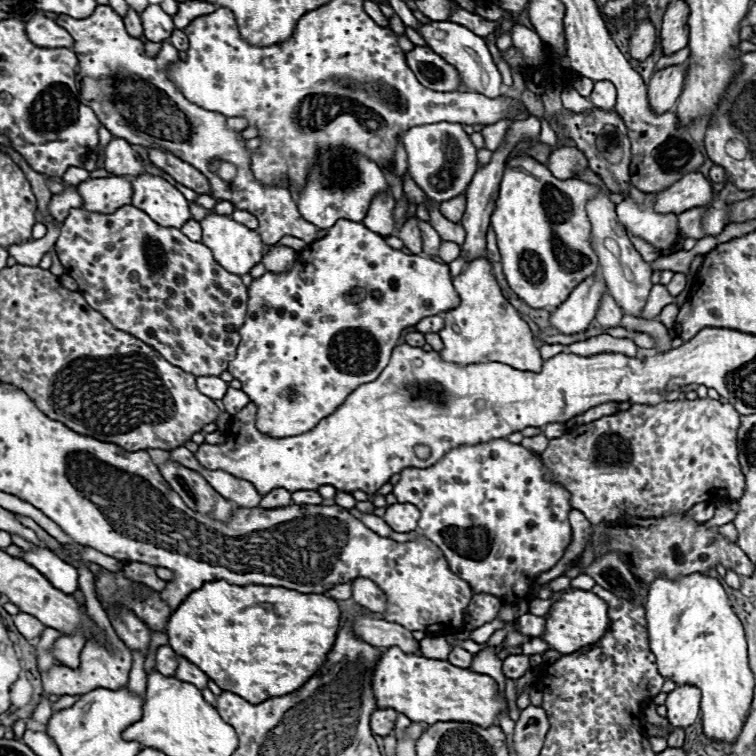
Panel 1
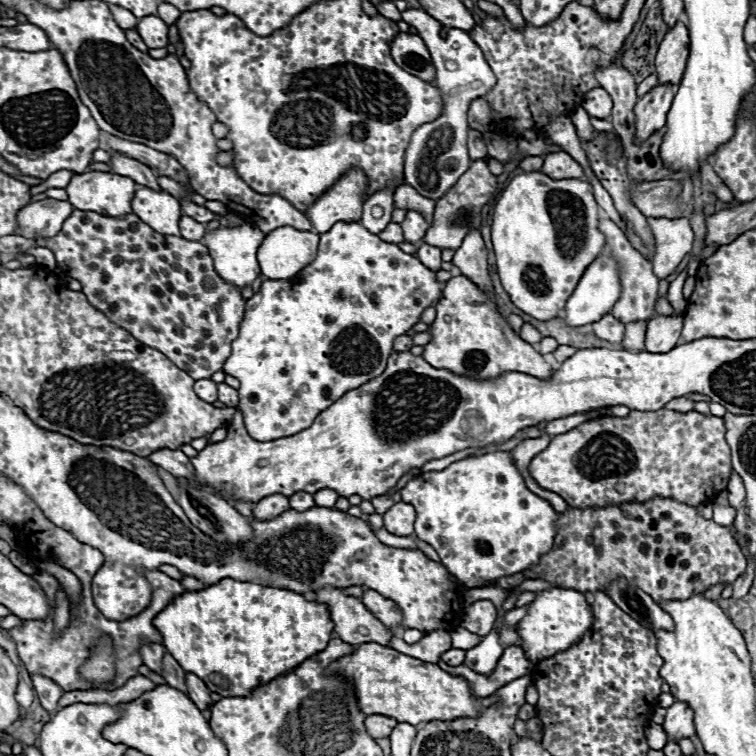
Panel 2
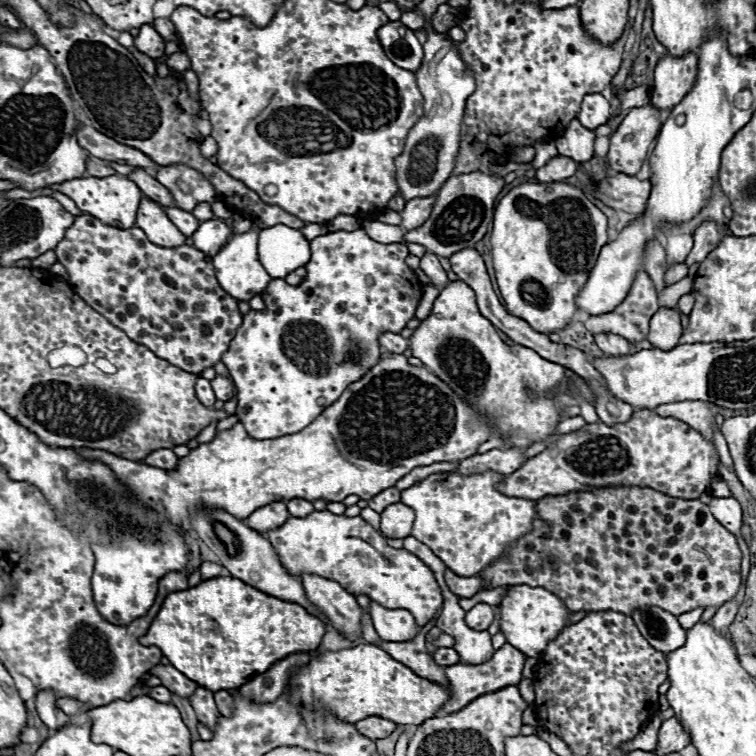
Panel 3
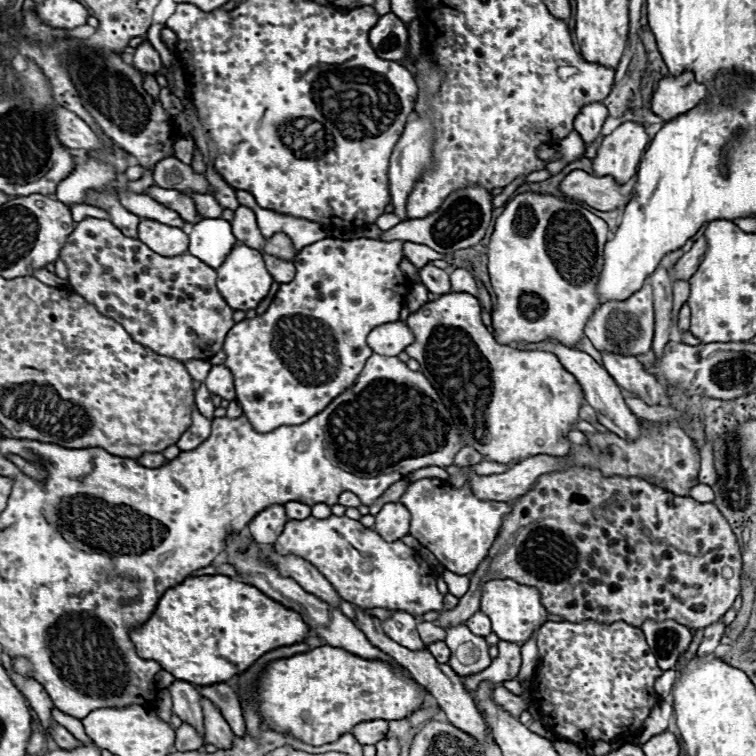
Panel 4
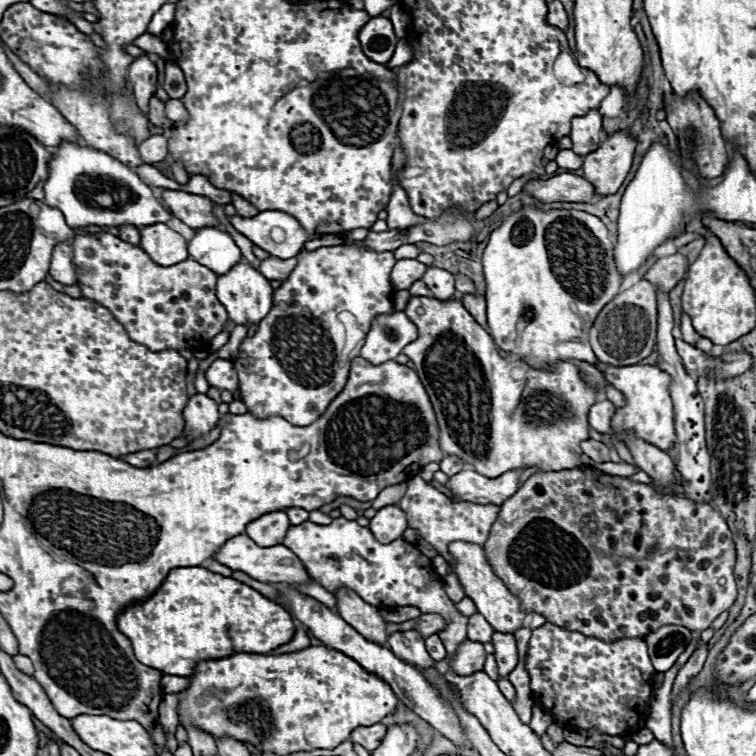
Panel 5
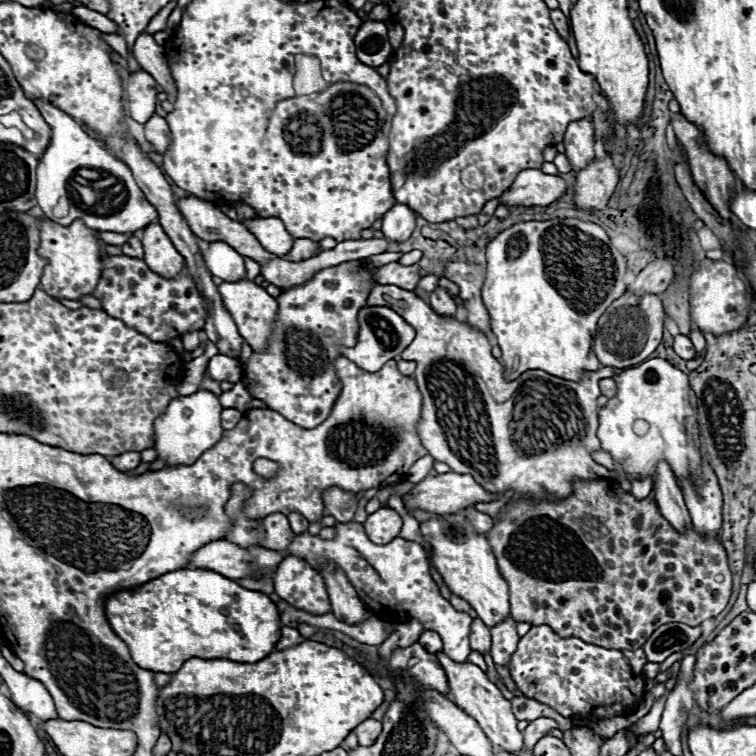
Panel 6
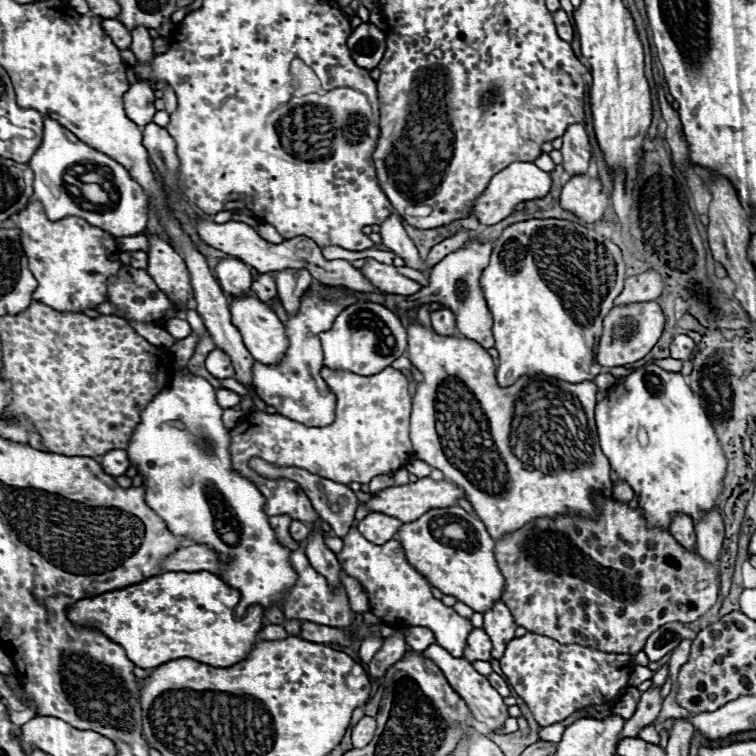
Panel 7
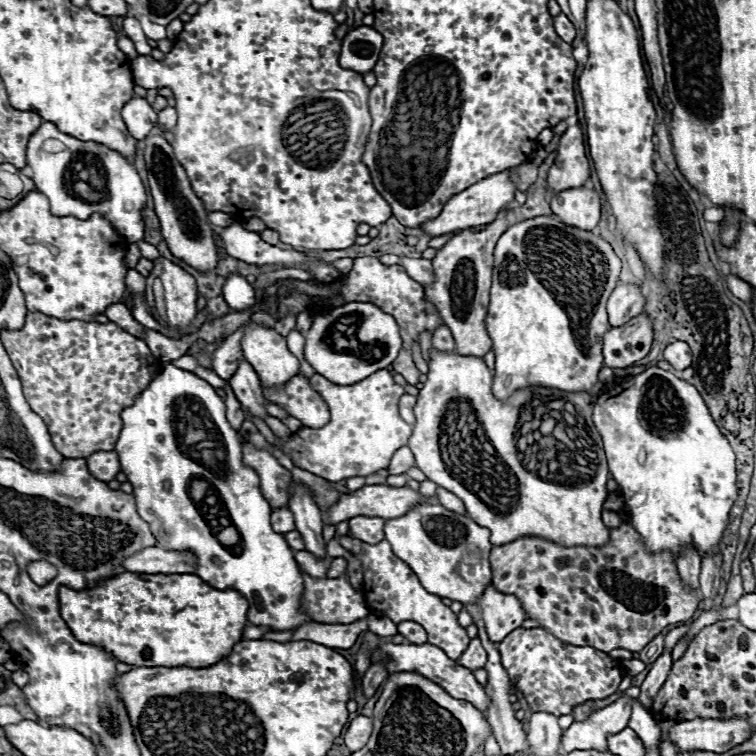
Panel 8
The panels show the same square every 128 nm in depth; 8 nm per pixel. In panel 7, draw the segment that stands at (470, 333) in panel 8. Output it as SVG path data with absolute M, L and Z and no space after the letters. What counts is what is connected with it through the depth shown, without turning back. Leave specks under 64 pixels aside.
M466 244L464 248L448 254L444 260L440 260L432 272L430 272L430 284L424 286L420 292L412 294L412 296L366 296L366 294L358 294L354 292L360 300L372 300L372 302L380 302L384 306L390 308L420 308L426 302L440 302L442 306L450 308L456 316L456 328L458 334L468 338L468 340L476 340L478 344L482 344L484 348L492 348L494 346L494 338L492 338L492 314L486 306L486 300L482 296L480 290L480 276L484 272L484 268L488 266L490 260L490 252L492 252L492 244Z

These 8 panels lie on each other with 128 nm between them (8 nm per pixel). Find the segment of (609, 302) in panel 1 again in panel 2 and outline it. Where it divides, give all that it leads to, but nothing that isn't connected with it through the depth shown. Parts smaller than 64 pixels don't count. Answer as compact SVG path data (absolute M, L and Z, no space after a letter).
M610 312L594 322L592 328L600 340L608 340L612 344L618 344L624 338L624 324L620 324L620 320L616 320Z

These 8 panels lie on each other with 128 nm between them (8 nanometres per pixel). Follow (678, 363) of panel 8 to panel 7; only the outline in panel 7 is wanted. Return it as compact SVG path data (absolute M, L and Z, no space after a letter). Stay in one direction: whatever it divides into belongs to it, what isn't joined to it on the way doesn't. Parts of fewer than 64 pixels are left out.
M678 334L678 336L674 336L674 340L670 344L670 356L676 360L688 360L692 348L694 348L694 340L690 336Z

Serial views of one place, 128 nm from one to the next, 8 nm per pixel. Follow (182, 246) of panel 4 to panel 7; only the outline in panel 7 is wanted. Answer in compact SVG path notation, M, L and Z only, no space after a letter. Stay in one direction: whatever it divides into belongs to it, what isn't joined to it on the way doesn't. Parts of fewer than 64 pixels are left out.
M156 234L148 236L148 244L148 274L160 290L168 292L176 306L186 306L188 300L192 300L192 286L184 260L168 240L162 240Z

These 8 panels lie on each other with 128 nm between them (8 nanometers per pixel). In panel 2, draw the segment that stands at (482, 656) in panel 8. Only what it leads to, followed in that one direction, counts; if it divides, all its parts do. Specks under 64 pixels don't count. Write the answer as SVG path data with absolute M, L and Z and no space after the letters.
M478 600L464 610L464 618L462 618L460 626L472 634L486 636L492 630L494 620L496 620L494 604L490 600Z

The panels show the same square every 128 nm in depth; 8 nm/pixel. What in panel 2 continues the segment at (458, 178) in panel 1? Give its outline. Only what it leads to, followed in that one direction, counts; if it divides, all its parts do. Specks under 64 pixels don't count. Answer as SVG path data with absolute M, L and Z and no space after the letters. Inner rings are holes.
M416 8L404 10L402 20L414 26L418 30L418 36L426 42L436 68L434 86L444 94L442 116L434 122L418 126L410 138L404 160L404 180L408 186L416 188L422 196L438 200L470 168L470 156L466 148L466 132L468 132L466 112L474 98L486 96L492 90L496 77L487 64L483 52L470 38L468 32L445 27L424 10ZM448 62L456 64L454 72L446 68Z

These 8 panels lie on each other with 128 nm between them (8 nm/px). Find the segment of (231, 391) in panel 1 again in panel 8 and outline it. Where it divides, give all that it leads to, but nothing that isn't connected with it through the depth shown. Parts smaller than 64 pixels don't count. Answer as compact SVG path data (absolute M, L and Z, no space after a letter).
M236 330L232 332L218 348L216 352L212 354L212 370L228 380L234 372L236 372L236 366L238 366L238 360L240 360L240 354L242 354L242 348L240 348L240 338L242 338L242 332Z

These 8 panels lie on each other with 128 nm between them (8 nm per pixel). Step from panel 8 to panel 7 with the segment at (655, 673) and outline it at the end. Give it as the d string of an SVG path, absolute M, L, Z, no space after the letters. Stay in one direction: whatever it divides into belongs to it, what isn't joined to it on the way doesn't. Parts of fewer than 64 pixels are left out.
M650 688L646 692L642 692L642 698L638 702L638 708L636 708L634 716L626 720L626 724L624 724L622 732L620 732L620 740L624 740L624 738L638 738L640 730L650 726L658 718L660 706L662 706L660 690Z

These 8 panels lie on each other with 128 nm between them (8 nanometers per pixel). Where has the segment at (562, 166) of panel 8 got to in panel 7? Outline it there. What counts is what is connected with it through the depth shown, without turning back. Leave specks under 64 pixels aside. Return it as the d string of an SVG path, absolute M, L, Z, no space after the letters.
M572 124L564 136L564 146L562 146L562 156L564 156L564 170L568 174L584 174L588 170L588 162L590 162L590 156L592 156L592 150L590 150L590 140L588 140L588 134L584 130L582 124Z

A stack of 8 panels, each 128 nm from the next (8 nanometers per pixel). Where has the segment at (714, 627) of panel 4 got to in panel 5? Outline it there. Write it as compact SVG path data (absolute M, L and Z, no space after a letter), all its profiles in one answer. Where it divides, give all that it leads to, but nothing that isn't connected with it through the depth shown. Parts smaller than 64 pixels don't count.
M700 644L700 648L690 656L690 660L680 668L676 680L674 680L674 690L672 690L672 696L676 696L680 690L684 690L688 686L688 682L702 670L704 666L704 660L708 656L708 644Z

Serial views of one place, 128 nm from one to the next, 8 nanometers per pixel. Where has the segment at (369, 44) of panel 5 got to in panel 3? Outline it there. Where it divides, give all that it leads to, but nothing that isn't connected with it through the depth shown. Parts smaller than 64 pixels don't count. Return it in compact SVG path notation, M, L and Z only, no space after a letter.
M388 22L378 30L378 38L382 42L386 56L396 66L410 72L416 72L420 68L424 58L422 44L414 36L414 32L408 30L402 22Z

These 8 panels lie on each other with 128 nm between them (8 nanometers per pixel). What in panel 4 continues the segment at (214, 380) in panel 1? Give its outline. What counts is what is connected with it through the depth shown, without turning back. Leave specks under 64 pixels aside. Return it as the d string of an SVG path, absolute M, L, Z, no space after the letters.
M200 386L200 388L196 390L196 404L198 404L200 414L204 414L206 418L212 418L214 404L212 404L212 398L210 398L210 392L208 392L206 386Z

